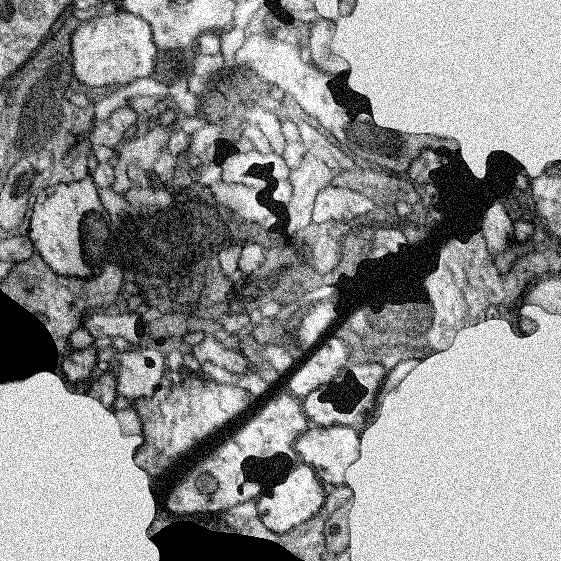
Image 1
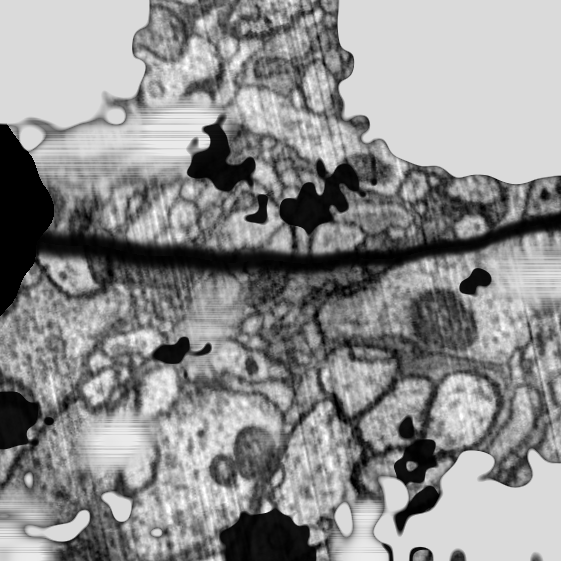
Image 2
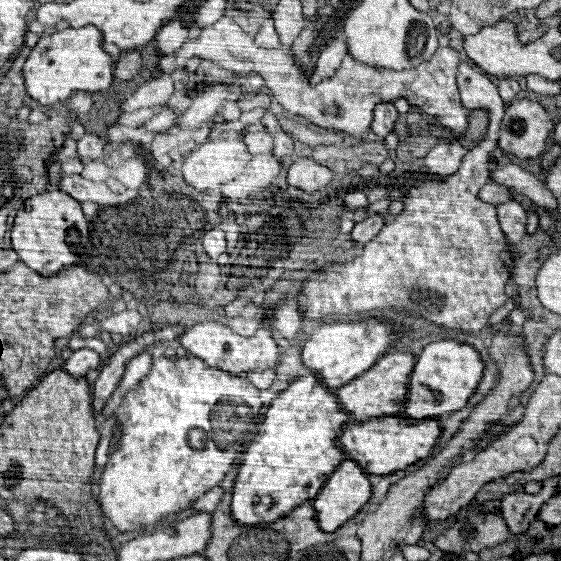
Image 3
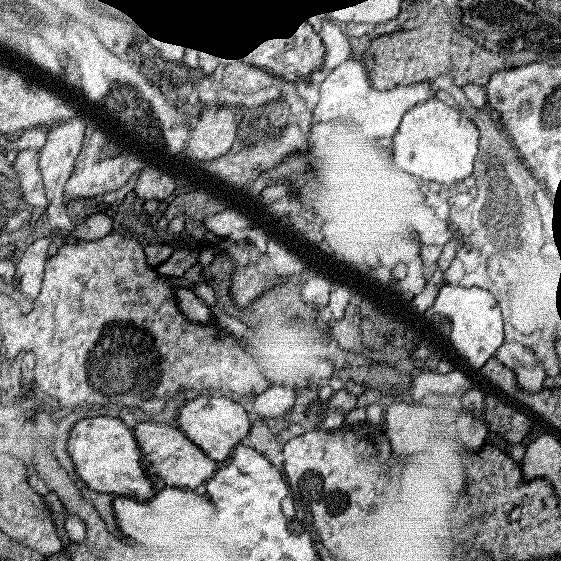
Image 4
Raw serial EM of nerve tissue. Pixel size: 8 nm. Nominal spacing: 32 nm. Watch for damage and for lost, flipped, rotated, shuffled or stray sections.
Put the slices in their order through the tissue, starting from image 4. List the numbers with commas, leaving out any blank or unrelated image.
4, 1, 2, 3

